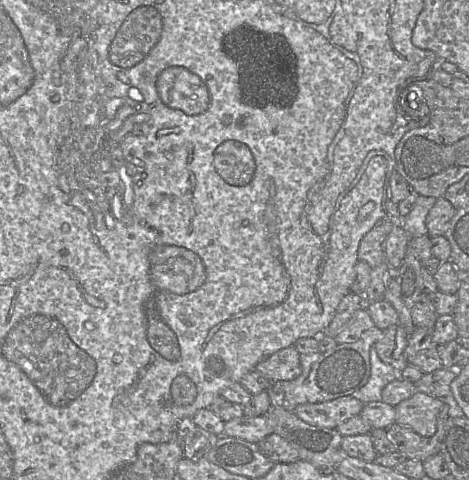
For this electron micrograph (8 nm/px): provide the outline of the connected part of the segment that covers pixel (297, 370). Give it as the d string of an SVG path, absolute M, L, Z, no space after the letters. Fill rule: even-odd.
M287 347L260 361L254 370L271 382L294 380L302 372L300 355L295 347Z

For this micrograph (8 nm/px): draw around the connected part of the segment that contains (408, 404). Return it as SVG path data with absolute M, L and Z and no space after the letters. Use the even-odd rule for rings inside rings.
M416 392L395 406L395 422L421 436L432 436L437 427L437 417L443 406L442 399Z

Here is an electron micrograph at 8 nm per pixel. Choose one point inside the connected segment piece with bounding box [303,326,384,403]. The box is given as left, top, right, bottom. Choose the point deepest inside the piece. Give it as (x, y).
(342, 370)

